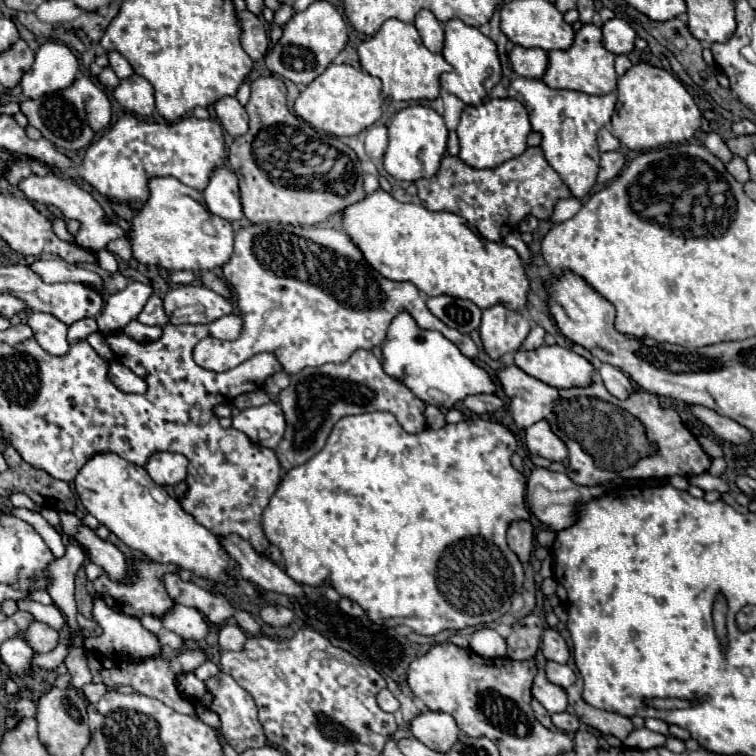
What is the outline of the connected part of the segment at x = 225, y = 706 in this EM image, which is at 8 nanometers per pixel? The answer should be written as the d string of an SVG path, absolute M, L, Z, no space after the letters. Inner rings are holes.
M219 672L217 676L209 678L207 680L207 688L209 692L215 696L213 700L213 712L219 714L221 718L221 732L225 736L225 740L237 750L237 752L243 752L243 750L249 750L249 748L261 748L267 744L265 736L263 736L263 728L257 720L257 706L255 706L255 700L251 698L251 694L241 688L229 674L225 672Z

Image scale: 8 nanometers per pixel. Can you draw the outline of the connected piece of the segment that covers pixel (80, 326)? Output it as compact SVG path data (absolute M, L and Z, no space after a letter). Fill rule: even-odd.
M85 318L75 322L69 328L69 344L75 344L75 340L85 340L91 332L97 332L97 322L93 318Z

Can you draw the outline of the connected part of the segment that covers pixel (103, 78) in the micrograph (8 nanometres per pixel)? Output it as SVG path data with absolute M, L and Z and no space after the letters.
M107 66L107 68L103 68L103 72L99 74L99 82L105 86L105 88L109 88L109 90L113 90L113 88L117 88L117 84L119 84L119 78L115 76L115 72Z

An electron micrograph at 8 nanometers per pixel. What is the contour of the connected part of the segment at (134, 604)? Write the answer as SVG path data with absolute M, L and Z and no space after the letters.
M139 562L139 564L133 564L133 570L137 572L137 578L133 584L129 584L129 586L115 584L107 576L99 576L93 582L95 592L101 594L101 598L107 602L107 606L111 606L113 610L123 612L127 616L141 618L145 614L153 614L153 616L161 618L173 606L173 600L169 598L169 594L165 592L165 586L163 586L163 574L165 572L177 572L177 568L167 566L167 564L155 564L155 562Z

